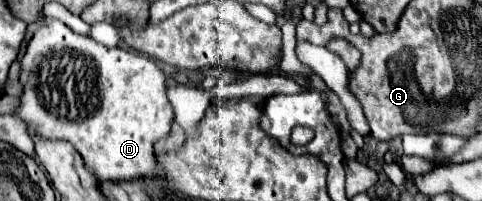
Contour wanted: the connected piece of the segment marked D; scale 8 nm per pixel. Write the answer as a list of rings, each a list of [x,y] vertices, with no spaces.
[[[48,17],[48,21],[42,23],[42,29],[38,29],[32,37],[32,43],[28,43],[26,55],[22,59],[20,81],[24,85],[24,95],[16,115],[28,123],[30,133],[70,141],[82,155],[84,165],[98,179],[122,181],[156,177],[162,173],[154,161],[152,145],[154,141],[168,135],[174,113],[166,99],[166,77],[150,57],[100,45],[90,37],[70,31],[58,19]]]

